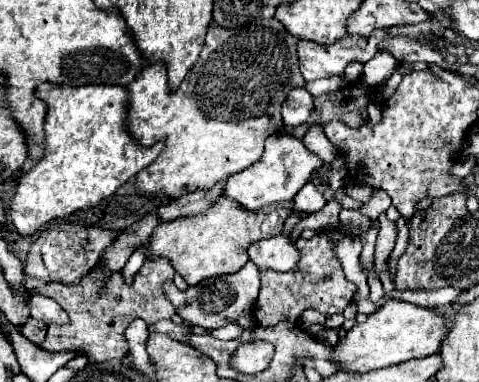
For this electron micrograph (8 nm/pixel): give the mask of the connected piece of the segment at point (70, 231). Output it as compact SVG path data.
M52 222L34 242L28 252L28 260L24 266L26 276L38 278L42 282L62 282L62 284L78 284L90 270L96 266L100 252L112 242L120 230L100 230L100 228L84 228L68 222Z

